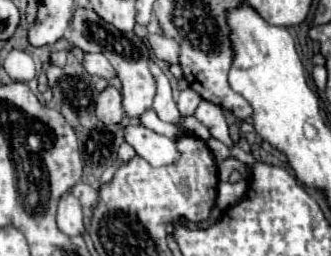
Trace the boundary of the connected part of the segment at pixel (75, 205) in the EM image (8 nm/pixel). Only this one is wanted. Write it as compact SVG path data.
M65 193L61 197L59 211L57 211L57 225L69 237L77 237L77 235L85 233L81 201L77 201L77 197L73 197L73 193Z

